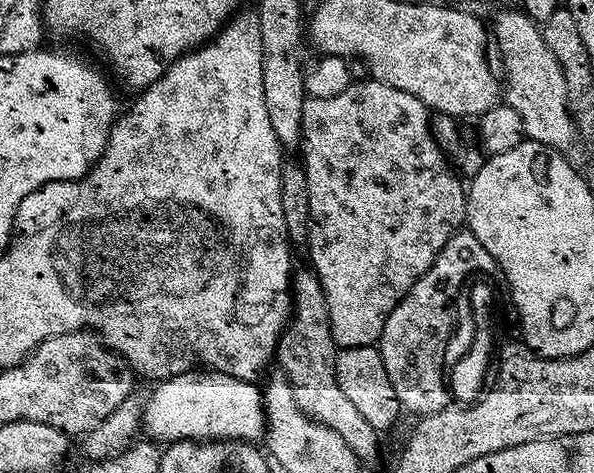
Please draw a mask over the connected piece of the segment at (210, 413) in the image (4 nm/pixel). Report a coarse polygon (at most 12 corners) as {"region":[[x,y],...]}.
{"region":[[193,369],[157,382],[143,434],[255,444],[264,397]]}

